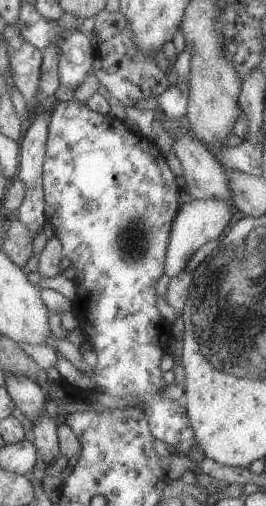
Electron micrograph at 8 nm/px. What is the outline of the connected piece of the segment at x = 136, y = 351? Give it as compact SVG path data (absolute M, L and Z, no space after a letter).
M75 99L60 101L59 104L56 104L51 116L46 136L46 151L44 161L42 162L42 189L45 205L44 217L46 218L45 222L50 224L55 236L60 240L62 249L64 250L64 256L70 262L69 275L78 275L76 280L78 284L75 286L76 293L72 300L72 308L79 321L78 327L83 331L84 338L89 342L90 348L96 354L97 363L92 368L94 374L91 374L91 378L97 383L101 392L107 393L112 397L123 398L124 396L133 395L141 399L144 404L143 414L148 422L153 438L170 446L173 452L180 452L187 456L189 448L196 442L185 407L177 401L164 399L158 394L160 388L165 384L161 377L162 372L159 369L159 360L161 360L161 356L165 352L168 352L167 349L170 344L171 334L169 331L169 323L159 316L159 312L155 306L155 282L164 273L166 246L172 220L175 218L180 207L179 193L181 188L177 187L177 182L175 181L176 176L171 173L165 157L159 152L158 147L149 139L143 138L140 133L130 131L123 120L117 119L110 114L102 115L94 112L85 103L76 101Z

